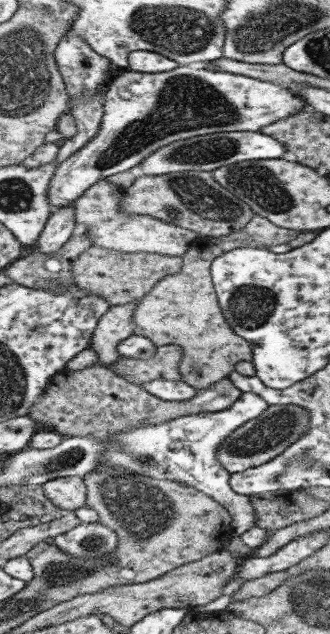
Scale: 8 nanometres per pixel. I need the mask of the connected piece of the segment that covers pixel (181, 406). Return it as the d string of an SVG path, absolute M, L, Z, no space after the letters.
M96 364L78 371L62 369L55 373L27 415L38 423L40 428L51 429L64 437L82 437L96 431L114 433L138 427L140 424L158 425L177 417L227 410L241 395L242 391L226 377L206 389L197 390L192 399L164 401L148 393L140 385L117 376L107 366Z

